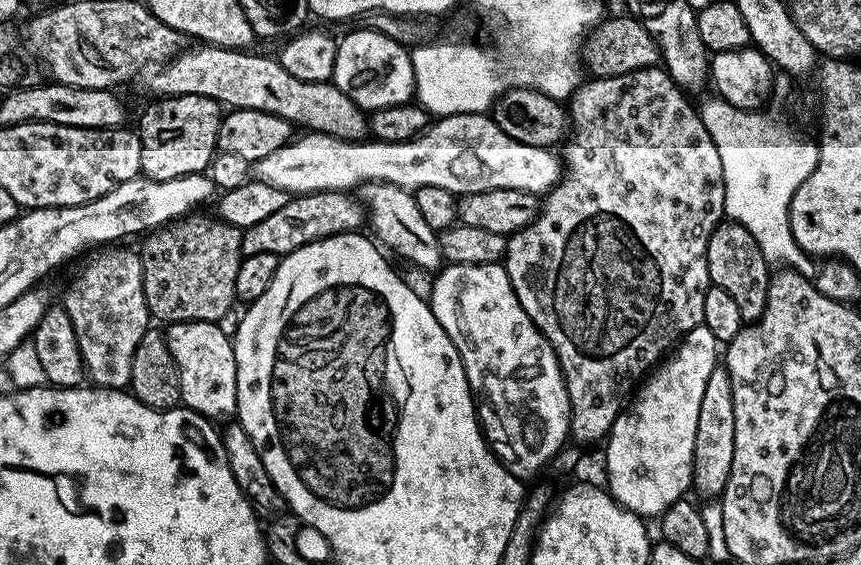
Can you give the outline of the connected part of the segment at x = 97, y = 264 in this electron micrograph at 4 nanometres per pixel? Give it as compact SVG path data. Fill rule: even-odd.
M108 246L103 250L97 251L100 252L80 273L76 276L76 281L68 288L68 301L66 301L66 307L68 312L72 315L72 319L75 320L76 326L79 332L79 335L83 337L86 341L87 347L83 349L84 353L84 366L87 372L87 375L92 376L91 383L93 385L102 387L102 388L115 388L117 390L124 390L129 387L132 383L132 355L134 350L138 350L138 342L142 342L145 332L149 331L150 328L150 317L148 314L148 307L146 306L146 294L144 293L144 283L142 282L142 262L140 261L139 251L130 249L120 248L124 246Z

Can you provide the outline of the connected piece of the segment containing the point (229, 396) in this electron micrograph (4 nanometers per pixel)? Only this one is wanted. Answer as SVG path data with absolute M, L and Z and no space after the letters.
M210 320L168 324L164 340L180 372L180 398L183 407L209 418L232 416L236 410L236 359L233 337Z

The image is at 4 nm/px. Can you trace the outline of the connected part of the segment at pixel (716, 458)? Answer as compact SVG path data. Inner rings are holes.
M718 366L706 382L706 394L702 394L702 406L698 414L696 445L692 459L692 479L695 491L717 497L724 490L734 458L734 402L732 401L732 383L728 369Z

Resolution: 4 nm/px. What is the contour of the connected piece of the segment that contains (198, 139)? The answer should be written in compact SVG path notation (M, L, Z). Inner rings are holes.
M198 94L161 96L144 108L140 116L140 171L149 180L195 176L209 167L217 147L222 108L215 100Z

